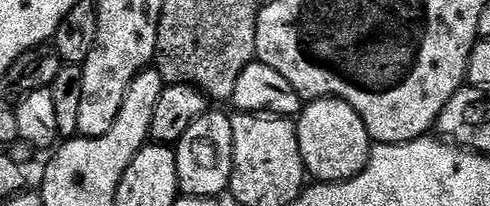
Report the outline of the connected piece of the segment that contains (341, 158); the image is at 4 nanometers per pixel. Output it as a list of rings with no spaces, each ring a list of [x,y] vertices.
[[[335,98],[308,100],[301,107],[295,126],[304,171],[313,181],[348,180],[358,175],[368,164],[370,151],[368,131],[360,115],[346,102]]]

